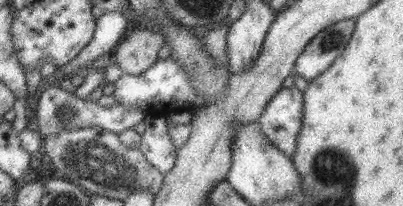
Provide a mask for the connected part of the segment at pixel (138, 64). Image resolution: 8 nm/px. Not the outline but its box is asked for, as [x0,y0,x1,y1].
[112,25,164,76]

